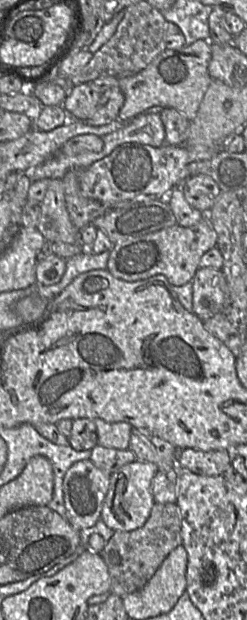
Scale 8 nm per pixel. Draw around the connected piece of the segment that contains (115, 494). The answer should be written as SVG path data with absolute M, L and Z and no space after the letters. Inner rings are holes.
M133 461L110 476L110 486L103 502L101 520L115 532L131 532L142 527L155 504L151 483L159 471L151 462Z

